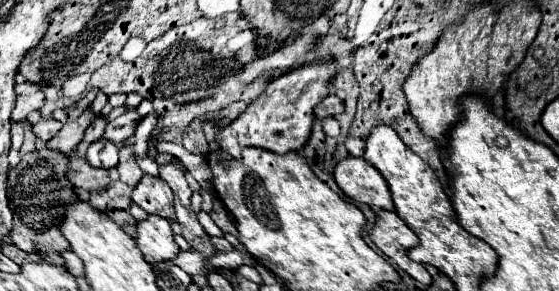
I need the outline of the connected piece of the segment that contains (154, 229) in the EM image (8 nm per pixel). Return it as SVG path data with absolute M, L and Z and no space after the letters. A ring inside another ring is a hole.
M149 215L145 221L137 223L135 243L137 243L139 251L143 253L145 261L151 265L169 261L181 251L173 239L169 221L163 217L157 217L157 215Z

